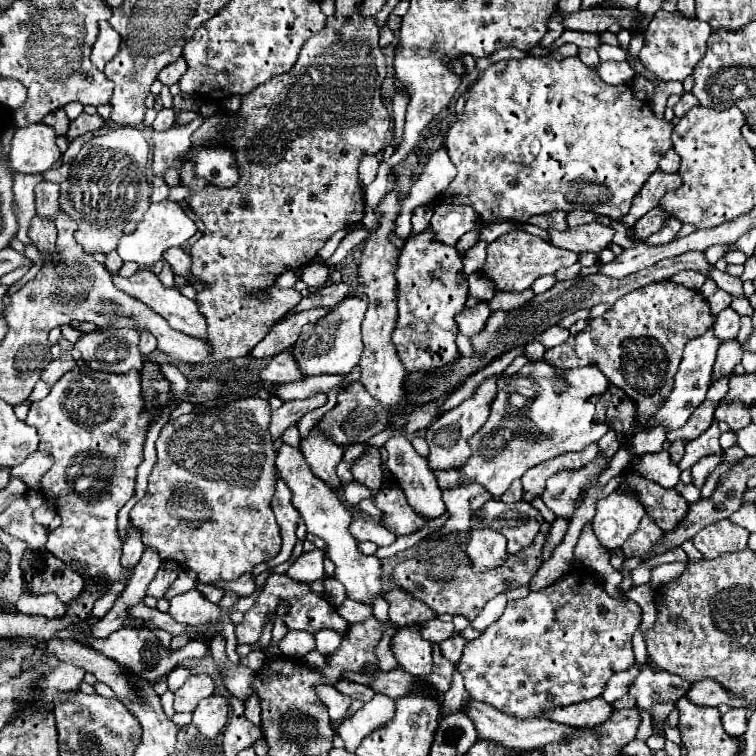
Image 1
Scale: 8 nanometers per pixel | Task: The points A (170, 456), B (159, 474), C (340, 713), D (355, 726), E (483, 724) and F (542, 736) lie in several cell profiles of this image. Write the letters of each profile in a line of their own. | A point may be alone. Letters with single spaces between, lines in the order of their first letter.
A B
C
D
E F

